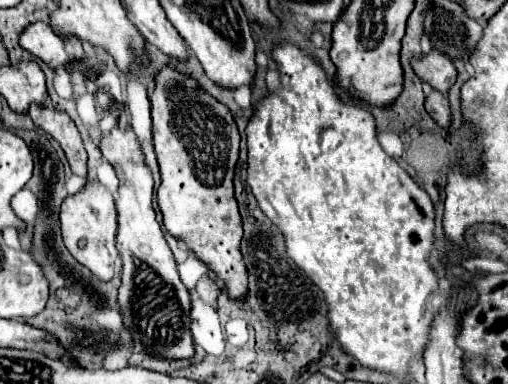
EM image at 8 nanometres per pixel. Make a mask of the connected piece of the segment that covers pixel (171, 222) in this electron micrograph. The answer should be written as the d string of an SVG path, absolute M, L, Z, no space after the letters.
M163 68L157 74L155 92L151 94L151 118L153 118L153 142L161 168L161 186L157 190L157 202L163 212L165 230L187 246L215 278L223 284L221 290L237 302L243 302L249 294L247 266L241 254L243 220L233 194L233 170L239 158L239 132L231 112L213 96L203 92L195 80L179 74L177 70Z

